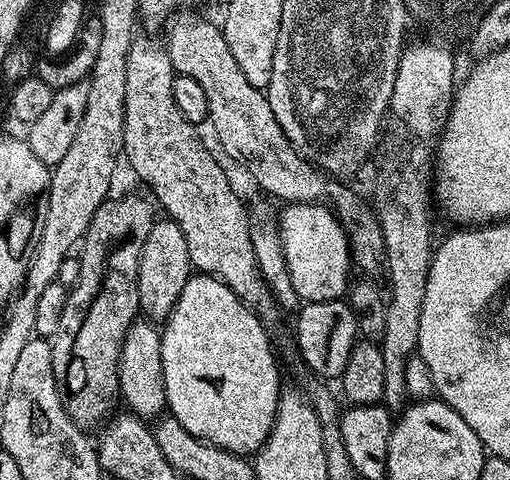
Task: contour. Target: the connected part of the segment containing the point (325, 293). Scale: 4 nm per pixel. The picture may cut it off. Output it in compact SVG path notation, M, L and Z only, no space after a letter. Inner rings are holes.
M288 203L279 217L279 230L283 237L285 262L289 266L289 274L293 278L293 286L300 301L325 302L346 297L349 281L352 279L353 252L349 247L347 231L339 224L334 211L320 203Z

